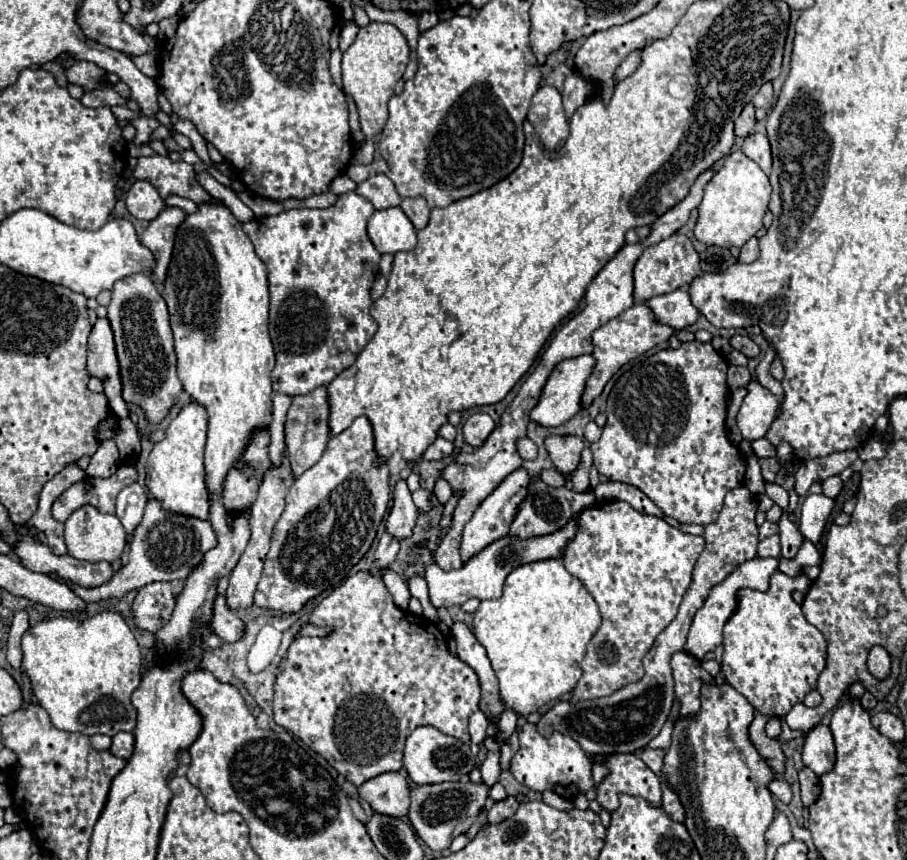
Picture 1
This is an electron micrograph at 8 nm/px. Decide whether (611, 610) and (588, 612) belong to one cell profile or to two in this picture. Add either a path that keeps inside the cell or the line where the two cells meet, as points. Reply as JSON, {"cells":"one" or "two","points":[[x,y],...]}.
{"cells":"two","points":[[573,576],[580,580],[586,587],[586,590],[594,597],[601,614],[600,627],[590,640],[586,652]]}

